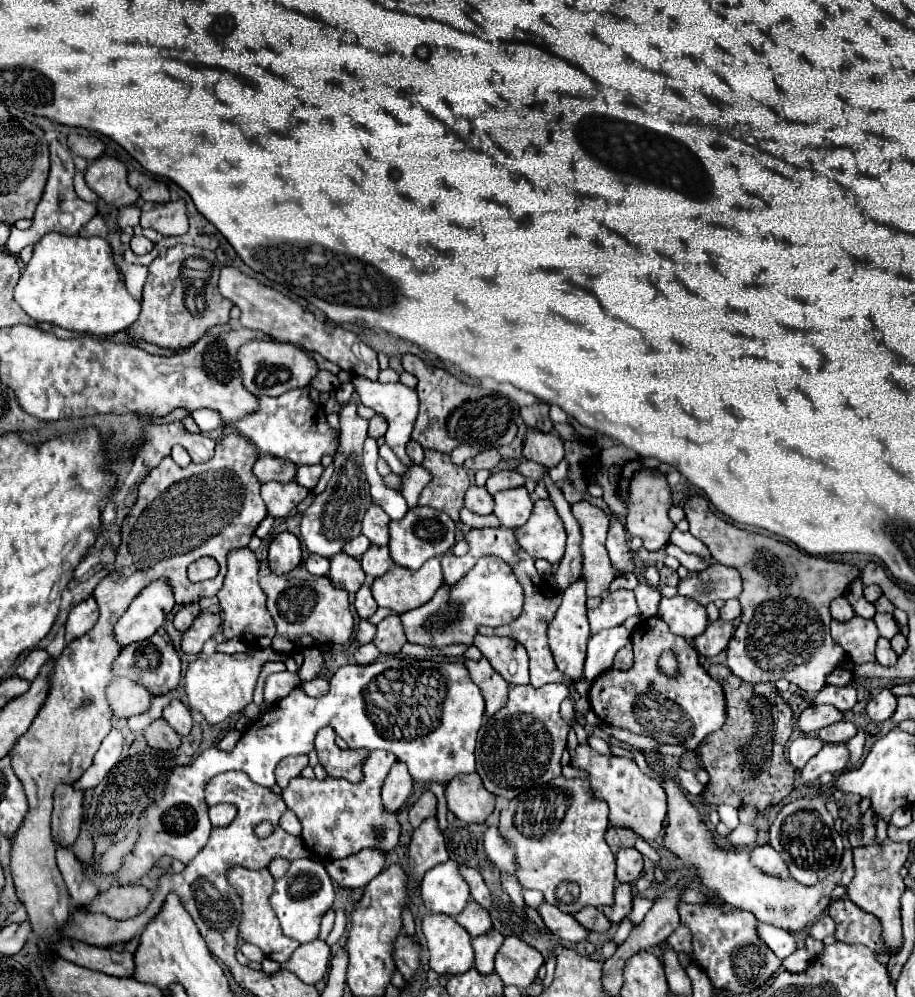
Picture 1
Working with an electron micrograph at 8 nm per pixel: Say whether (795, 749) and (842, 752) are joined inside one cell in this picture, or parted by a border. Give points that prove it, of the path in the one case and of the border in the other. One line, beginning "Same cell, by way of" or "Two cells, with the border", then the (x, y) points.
Two cells, with the border (797, 772), (799, 770), (802, 770), (806, 766), (806, 763), (809, 763), (809, 760), (822, 750), (822, 747), (824, 747), (825, 744)

